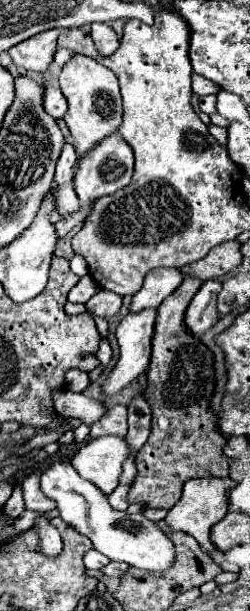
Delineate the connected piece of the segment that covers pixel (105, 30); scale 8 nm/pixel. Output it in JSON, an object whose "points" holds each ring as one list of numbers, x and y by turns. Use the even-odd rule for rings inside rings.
{"points":[[92,23,90,25,90,35,94,39,96,49,104,55,112,55,120,47,120,39,118,39,116,31,106,23]]}

